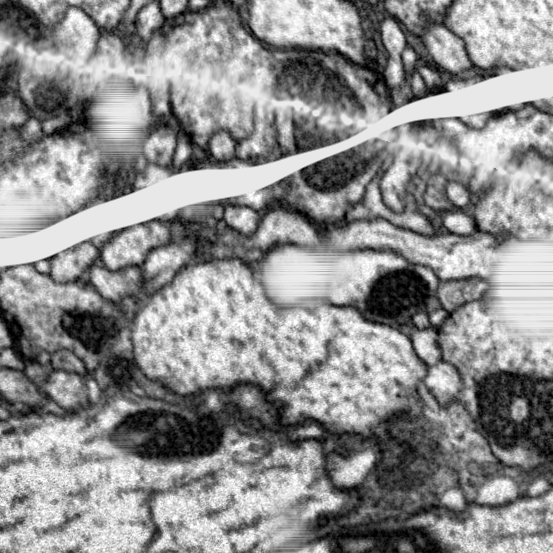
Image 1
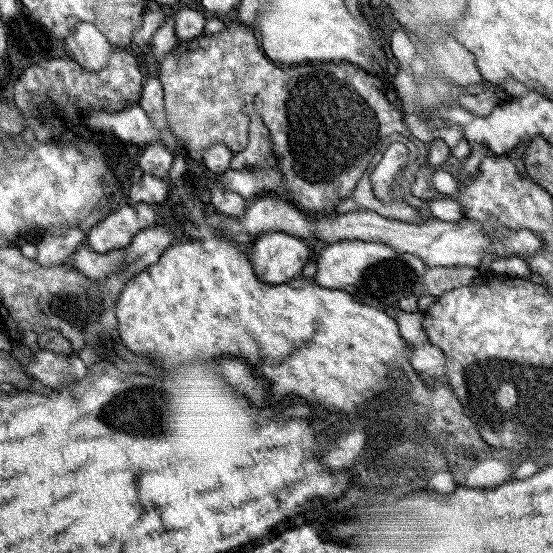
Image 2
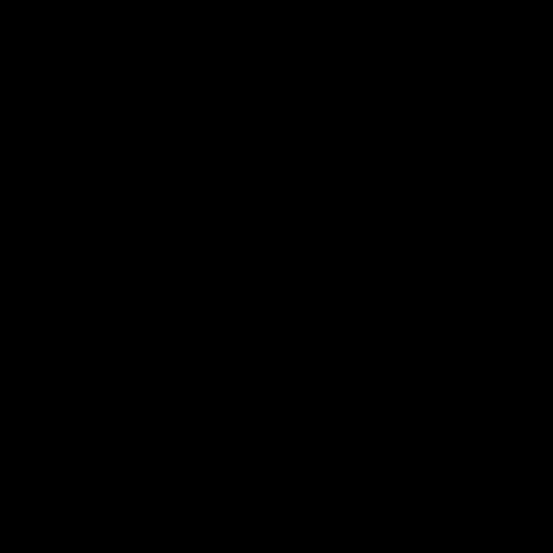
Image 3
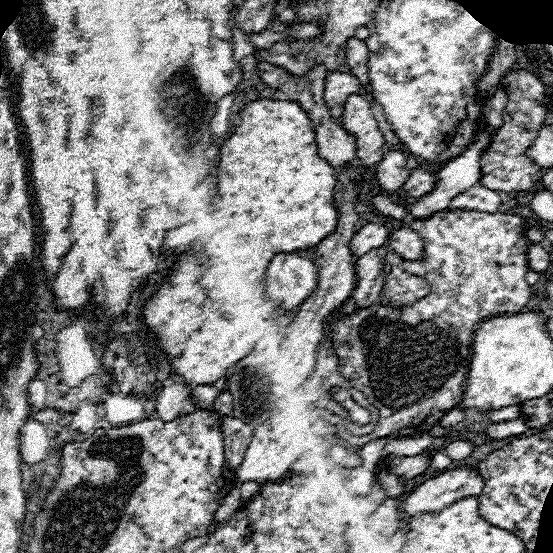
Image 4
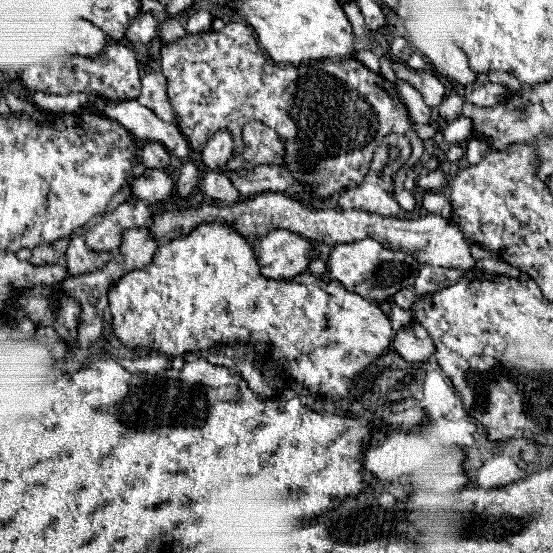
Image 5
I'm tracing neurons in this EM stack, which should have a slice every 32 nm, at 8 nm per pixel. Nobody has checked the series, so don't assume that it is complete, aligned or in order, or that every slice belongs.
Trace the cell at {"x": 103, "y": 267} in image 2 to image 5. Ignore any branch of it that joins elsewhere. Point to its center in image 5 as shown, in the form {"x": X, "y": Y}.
{"x": 80, "y": 259}

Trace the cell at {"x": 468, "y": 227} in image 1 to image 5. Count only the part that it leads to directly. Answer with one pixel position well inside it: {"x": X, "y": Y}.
{"x": 436, "y": 204}

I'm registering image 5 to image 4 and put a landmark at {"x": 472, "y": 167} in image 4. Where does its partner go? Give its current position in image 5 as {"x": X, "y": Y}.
{"x": 126, "y": 110}

